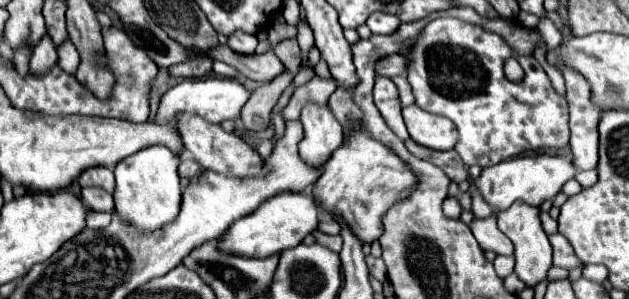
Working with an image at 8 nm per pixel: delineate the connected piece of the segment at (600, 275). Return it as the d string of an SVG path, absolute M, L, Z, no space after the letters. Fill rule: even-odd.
M585 265L583 267L583 277L593 279L597 283L603 283L609 277L609 271L603 265Z

